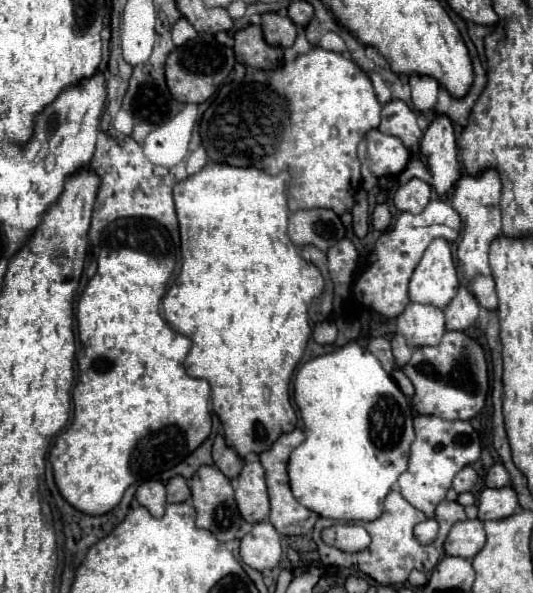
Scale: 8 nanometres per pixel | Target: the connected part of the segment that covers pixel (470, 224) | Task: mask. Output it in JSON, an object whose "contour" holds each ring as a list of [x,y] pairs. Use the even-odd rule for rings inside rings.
{"contour":[[[487,169],[481,175],[467,175],[463,171],[463,177],[459,179],[451,205],[461,217],[461,235],[457,241],[451,243],[451,255],[453,265],[457,271],[457,277],[463,287],[467,287],[473,297],[477,299],[479,307],[495,311],[497,309],[497,295],[495,295],[495,281],[491,277],[489,267],[489,245],[493,239],[501,235],[501,209],[499,209],[499,197],[501,197],[501,179],[495,169]]]}

